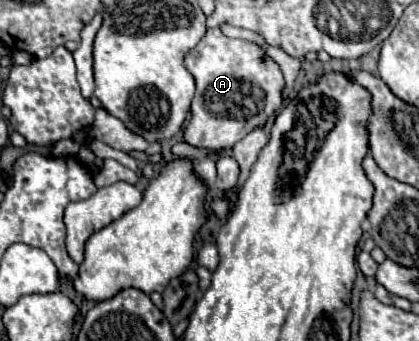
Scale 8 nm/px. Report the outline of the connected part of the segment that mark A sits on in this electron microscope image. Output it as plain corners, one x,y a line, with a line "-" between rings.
218,28
208,30
206,36
188,52
188,60
184,60
184,64
196,80
196,94
194,94
192,108
190,108
192,116
184,130
184,140
190,146
196,146
208,152
216,152
216,150
230,152
238,140
250,134
250,130
256,130
258,126
262,126
268,120
268,116
272,116
284,104
282,90
286,82
284,82
282,70
268,54
266,58
262,58
262,54
266,54
262,46
248,42
248,40
228,38

